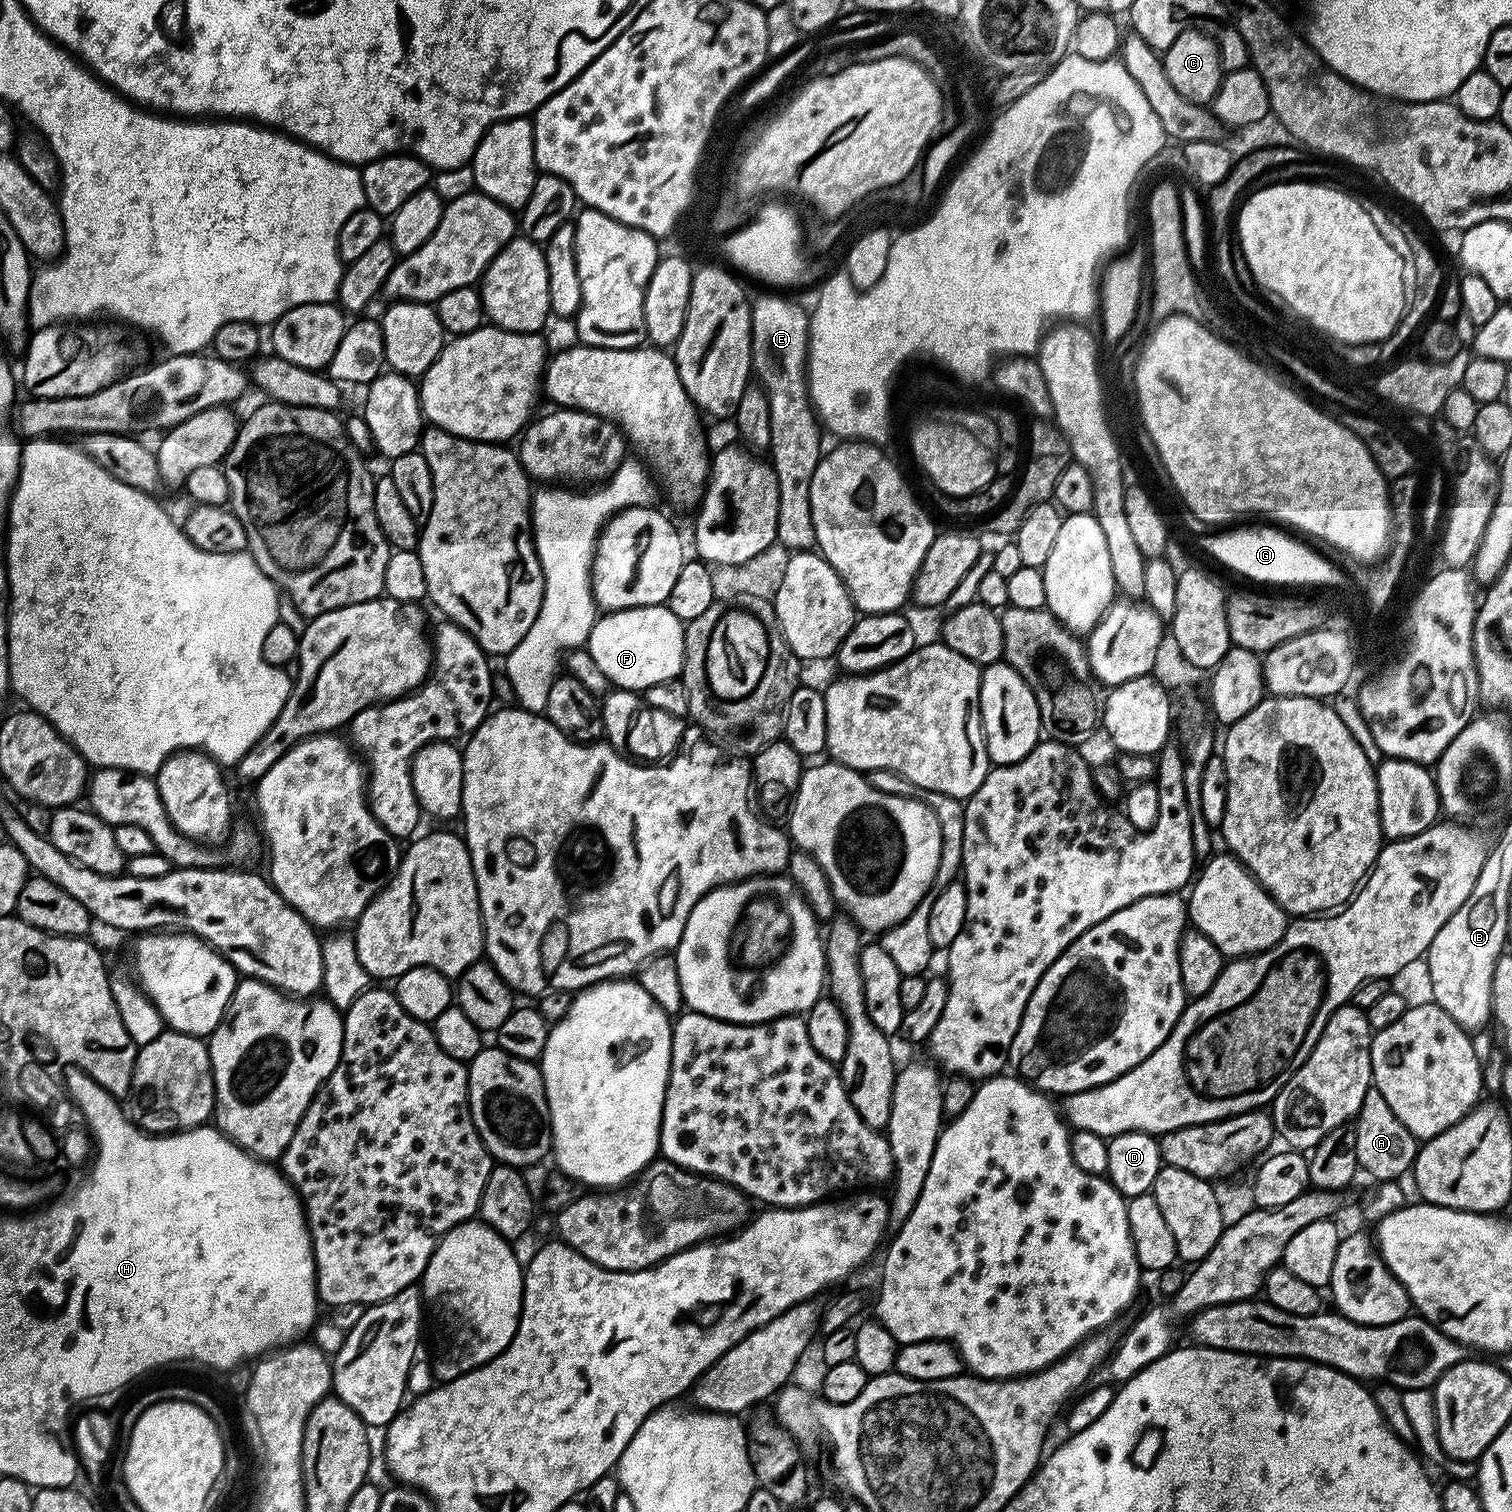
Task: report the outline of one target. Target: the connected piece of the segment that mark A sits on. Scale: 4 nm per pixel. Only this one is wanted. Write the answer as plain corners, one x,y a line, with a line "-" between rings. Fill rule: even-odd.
1375,1086
1366,1090
1366,1098
1362,1098
1362,1106
1354,1117
1354,1127
1361,1173
1369,1172
1376,1182
1399,1181
1402,1176
1409,1175
1412,1165
1416,1162
1418,1141
1410,1134
1410,1130
1406,1130
1406,1126
1402,1126
1402,1122
1398,1122
1398,1114
1390,1110
1386,1098
1382,1098

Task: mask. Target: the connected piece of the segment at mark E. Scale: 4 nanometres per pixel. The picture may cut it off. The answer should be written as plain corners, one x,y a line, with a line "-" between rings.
783,295
760,296
752,305
752,371
759,387
764,389
770,402
770,463
778,478
778,530
776,538
781,547
792,552
806,552
816,548
814,520
810,514
810,482
822,455
820,432
822,425
812,411
812,399
808,396
806,361
808,359
807,311
803,312
792,300
783,300

